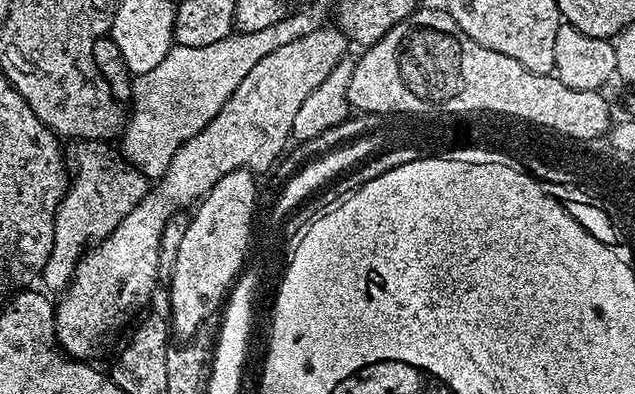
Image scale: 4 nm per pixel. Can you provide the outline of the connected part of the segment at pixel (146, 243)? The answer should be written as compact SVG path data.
M325 24L314 32L303 34L294 40L294 44L282 44L282 48L274 48L270 56L262 56L262 60L246 72L246 77L238 88L234 88L210 124L174 152L164 175L120 221L118 228L84 251L76 263L72 281L63 291L61 298L64 299L55 303L56 341L67 357L92 360L100 345L111 334L118 333L128 321L131 323L151 300L156 290L156 277L162 274L162 232L166 224L179 215L176 214L179 210L199 203L228 172L271 171L275 167L289 149L298 108L302 108L303 101L346 58L348 46L349 39L341 30L335 25Z

